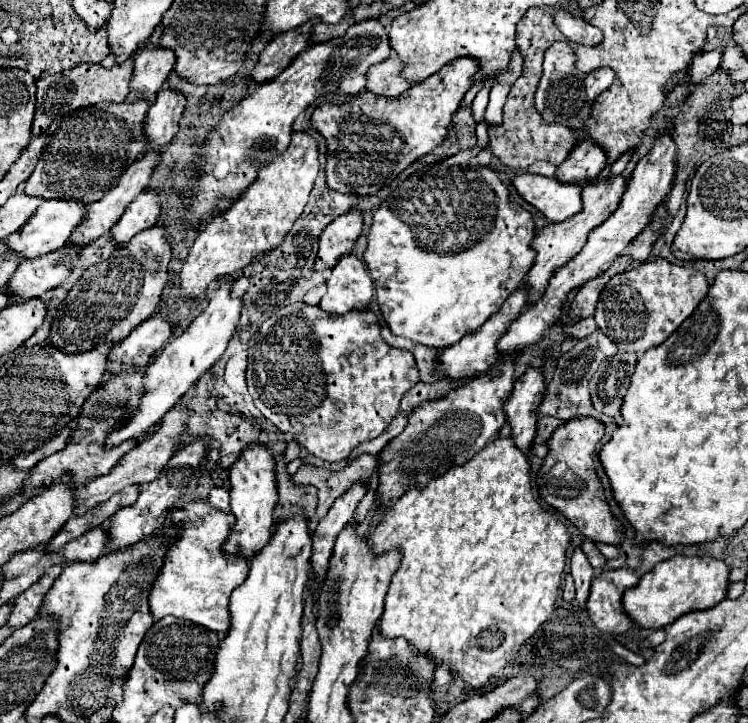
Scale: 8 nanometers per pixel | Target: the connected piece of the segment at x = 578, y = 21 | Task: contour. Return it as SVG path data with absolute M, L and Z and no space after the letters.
M559 10L555 14L555 24L560 32L563 32L569 40L581 42L581 44L599 44L601 42L601 30L587 24L583 18L577 18L565 10Z

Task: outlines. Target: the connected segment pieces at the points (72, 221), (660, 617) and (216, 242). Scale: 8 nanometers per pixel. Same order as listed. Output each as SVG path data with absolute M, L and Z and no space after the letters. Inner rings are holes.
M59 198L47 200L41 204L41 208L37 208L35 216L29 218L29 222L19 230L19 236L17 236L17 232L13 232L7 238L7 244L11 250L19 252L21 258L43 256L51 250L65 246L65 242L69 240L69 234L81 224L83 216L85 216L85 204L81 204L77 200L59 200Z
M673 556L641 576L639 584L623 594L623 608L639 628L665 628L679 616L713 608L727 594L729 566L711 556Z
M293 130L289 148L259 170L257 180L229 206L229 210L215 214L199 232L191 252L181 268L181 294L199 296L209 282L223 274L233 274L247 266L257 252L267 252L279 246L285 234L291 232L293 222L301 216L313 182L319 172L319 144L307 132Z

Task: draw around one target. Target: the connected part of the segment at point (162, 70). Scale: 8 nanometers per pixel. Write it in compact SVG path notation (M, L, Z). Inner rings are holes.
M145 44L141 52L135 54L135 70L131 80L131 92L127 96L129 102L147 100L149 104L155 102L157 92L163 88L169 72L175 64L175 52L171 48Z

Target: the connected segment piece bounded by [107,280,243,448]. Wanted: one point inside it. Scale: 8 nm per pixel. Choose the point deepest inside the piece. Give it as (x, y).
(186, 358)

